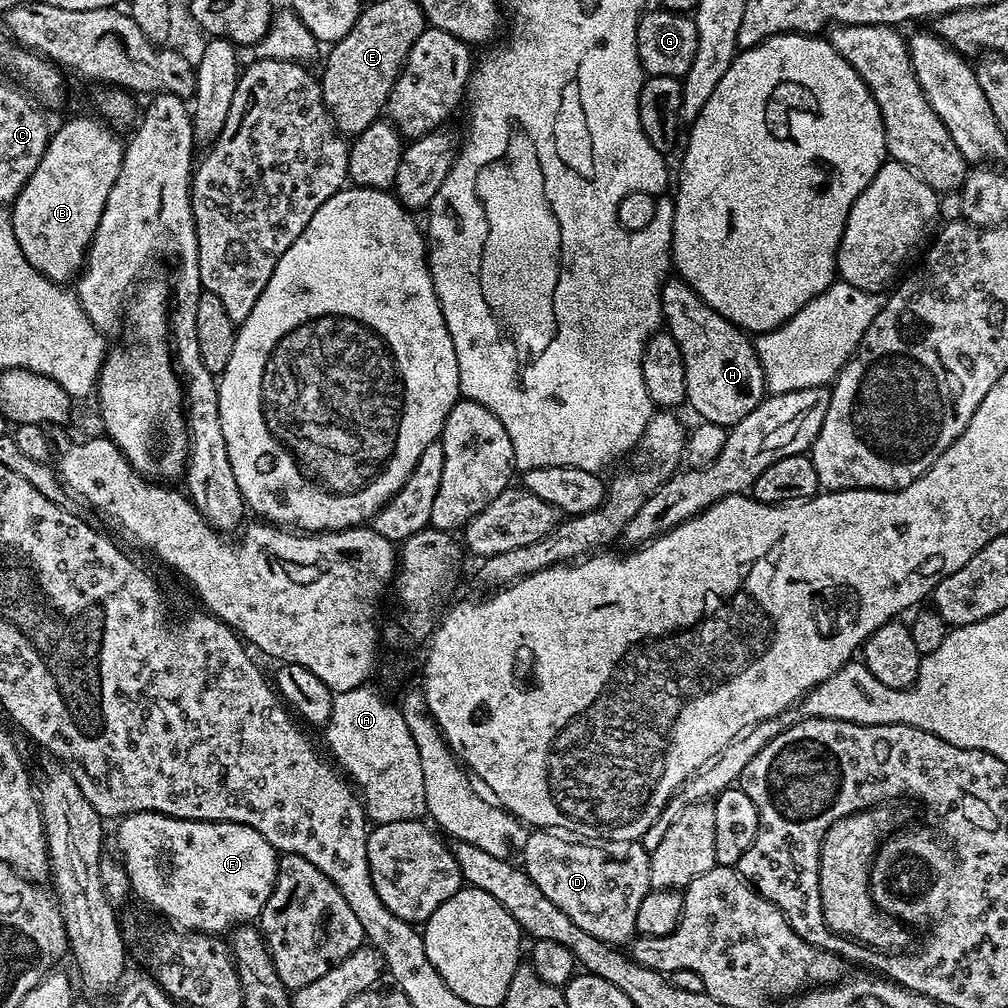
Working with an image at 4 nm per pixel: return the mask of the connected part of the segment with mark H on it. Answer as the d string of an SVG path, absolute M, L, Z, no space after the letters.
M679 278L670 280L659 289L660 314L668 335L680 344L682 362L686 370L687 407L692 407L700 415L701 421L721 426L737 424L742 418L746 418L746 414L756 412L765 399L763 396L766 396L764 371L756 357L753 341L735 324L718 315L689 284Z

